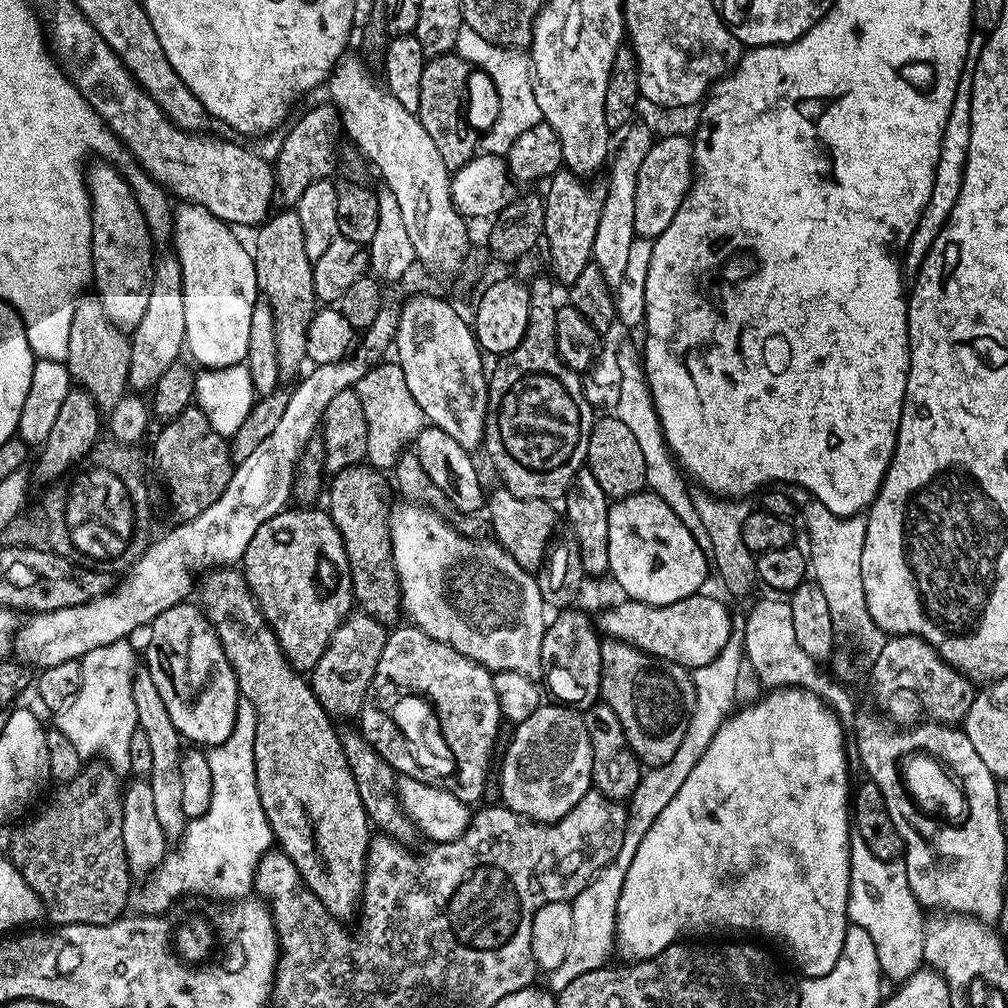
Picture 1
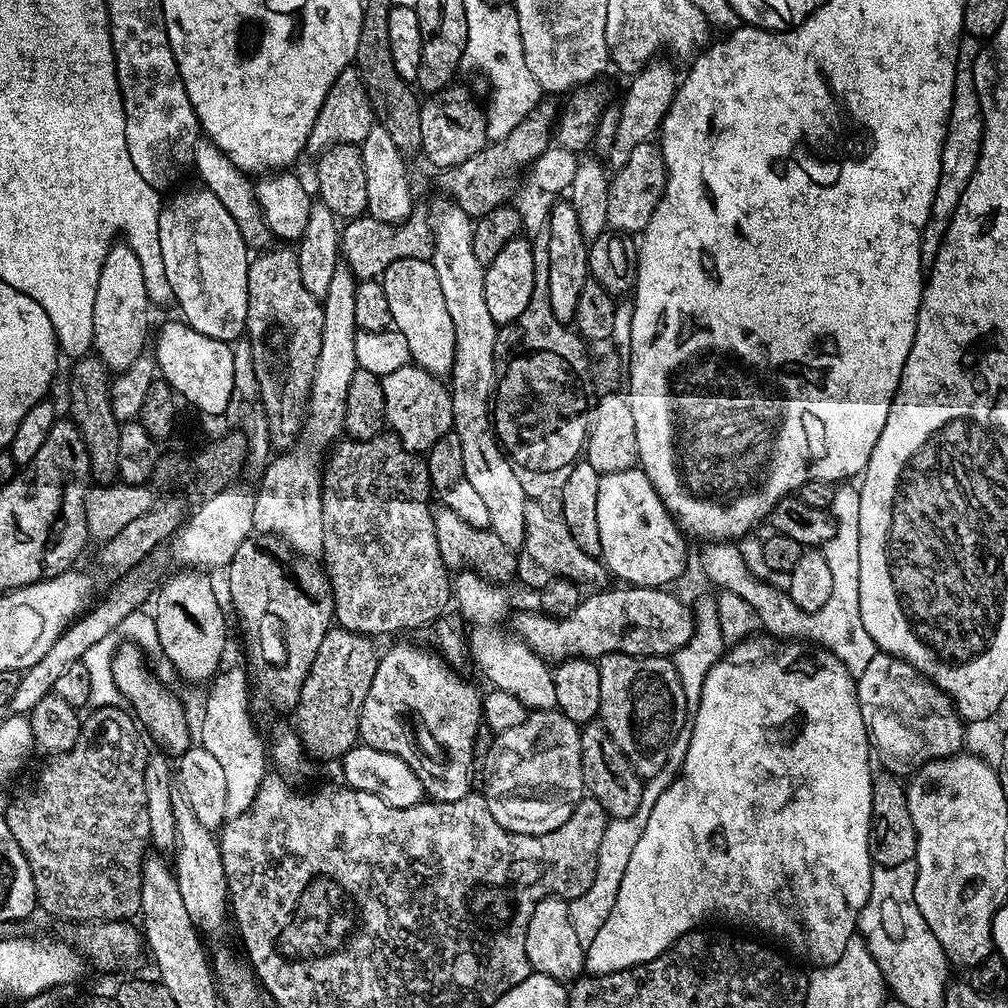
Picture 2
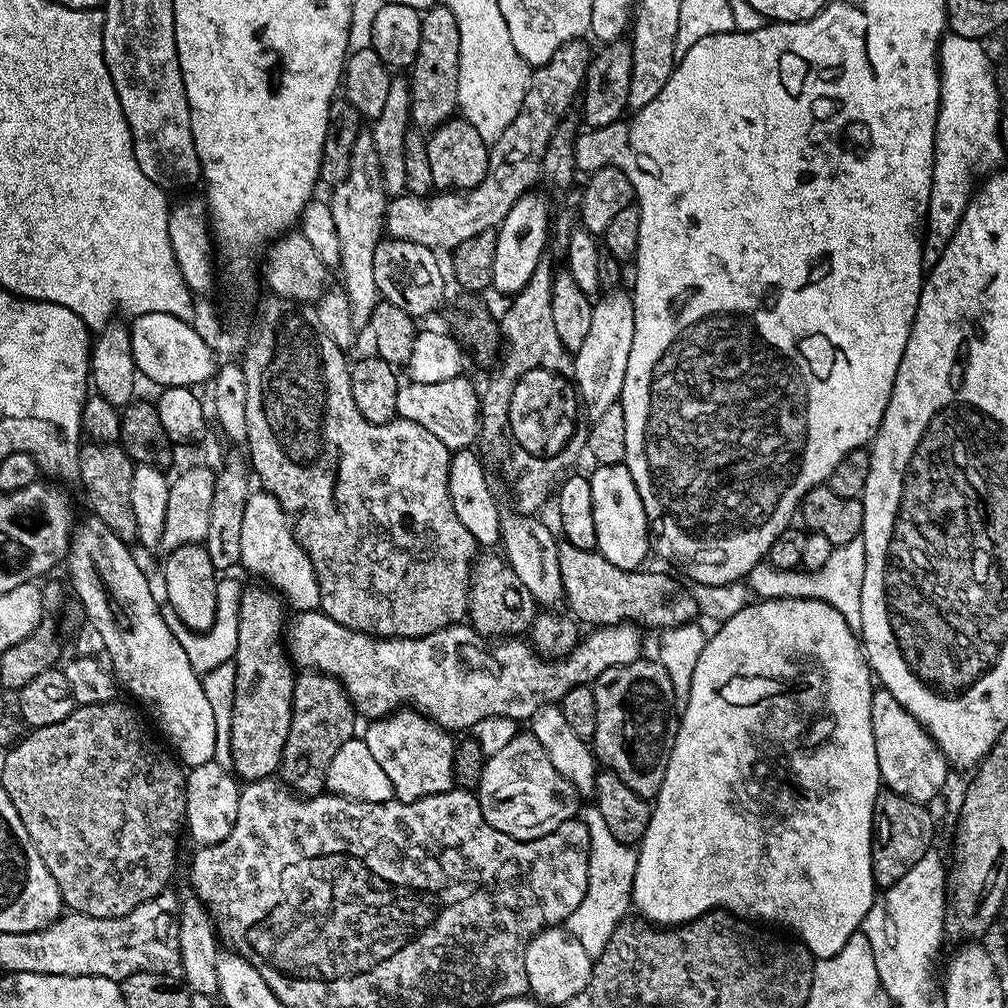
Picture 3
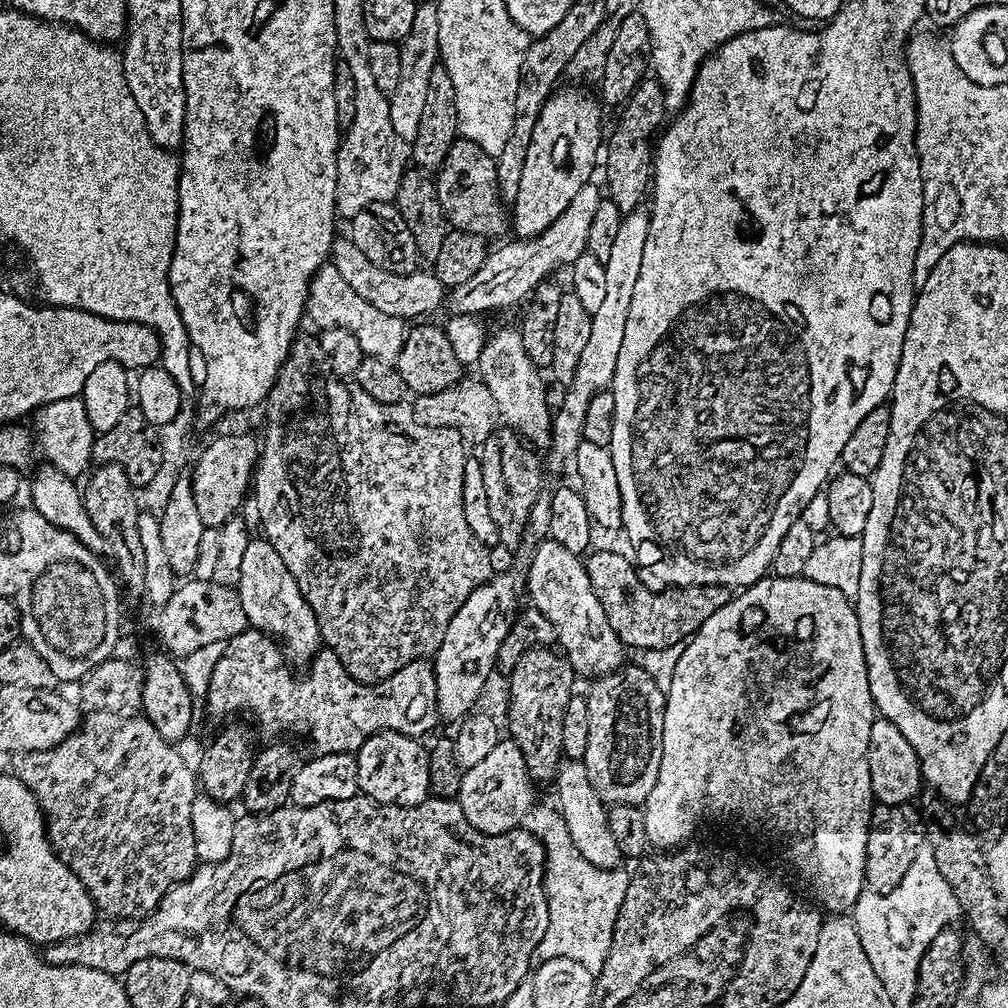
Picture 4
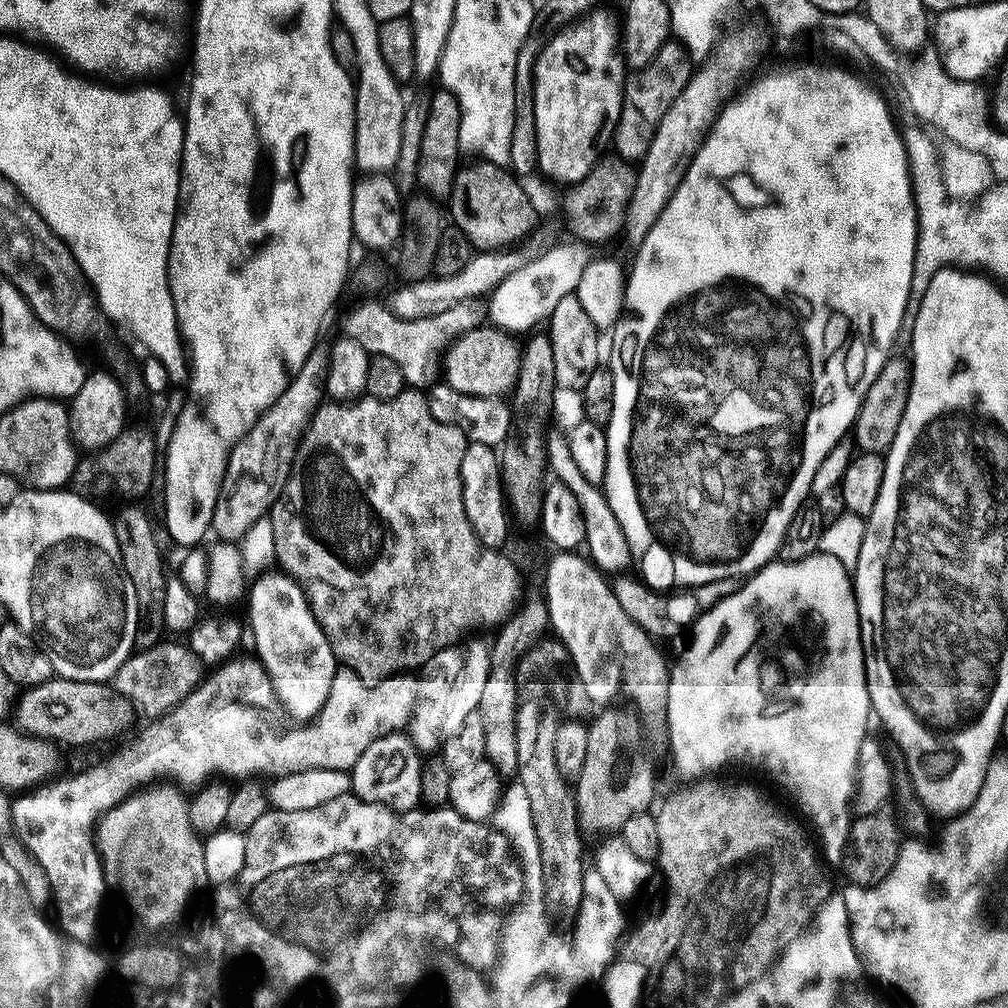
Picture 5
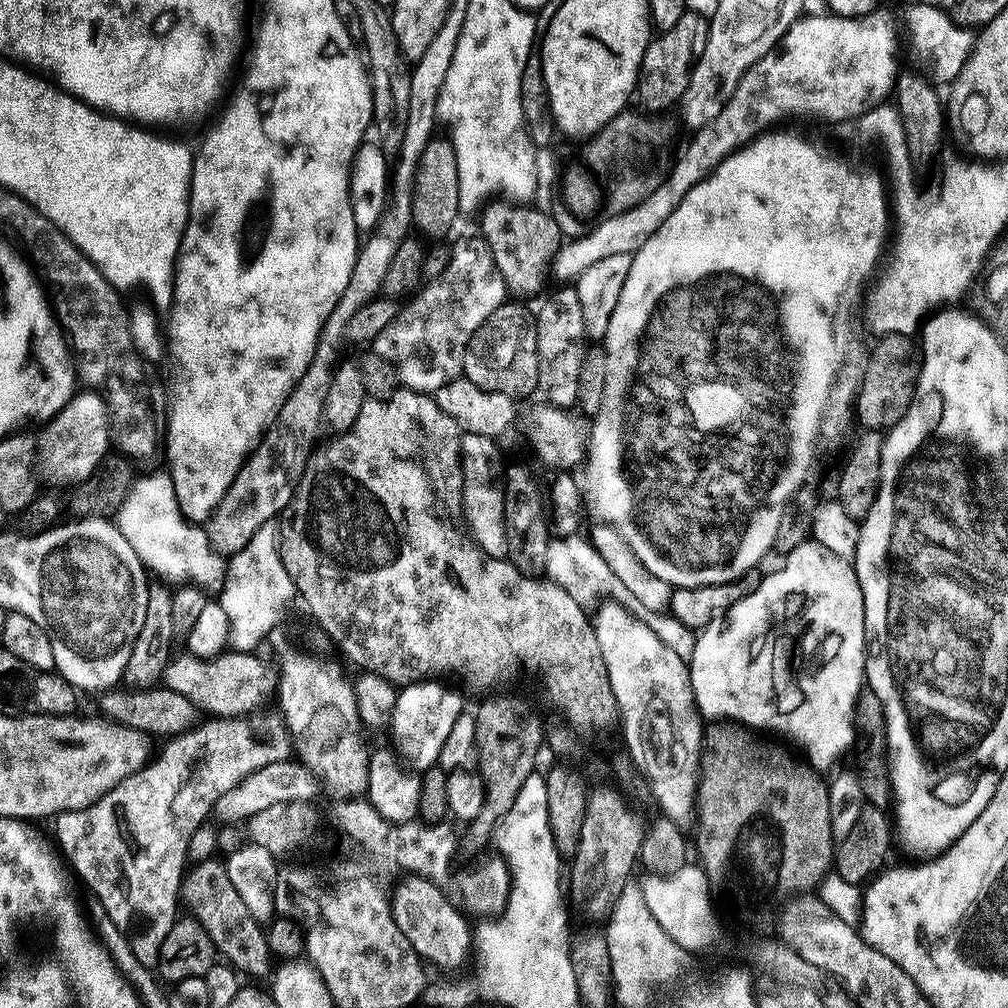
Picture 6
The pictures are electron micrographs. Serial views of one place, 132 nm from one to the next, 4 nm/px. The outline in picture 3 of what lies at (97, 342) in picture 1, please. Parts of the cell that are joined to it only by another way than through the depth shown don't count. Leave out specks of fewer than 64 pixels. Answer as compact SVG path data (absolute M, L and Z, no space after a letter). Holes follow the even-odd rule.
M88 442L81 447L78 484L79 487L84 487L84 496L92 507L91 515L106 525L119 540L125 542L136 540L134 506L130 506L130 478L134 478L134 461L119 443Z

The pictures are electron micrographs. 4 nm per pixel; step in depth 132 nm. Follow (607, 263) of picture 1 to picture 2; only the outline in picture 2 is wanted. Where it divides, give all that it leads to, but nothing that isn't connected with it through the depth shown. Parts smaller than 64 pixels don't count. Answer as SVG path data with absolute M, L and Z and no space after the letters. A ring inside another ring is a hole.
M657 58L636 73L629 81L629 88L624 96L624 100L619 103L620 120L612 150L608 158L607 165L613 171L620 171L622 166L626 166L627 159L633 154L638 146L647 143L655 137L660 129L660 124L664 120L665 114L672 105L678 87L678 75L676 76L670 63L664 58Z

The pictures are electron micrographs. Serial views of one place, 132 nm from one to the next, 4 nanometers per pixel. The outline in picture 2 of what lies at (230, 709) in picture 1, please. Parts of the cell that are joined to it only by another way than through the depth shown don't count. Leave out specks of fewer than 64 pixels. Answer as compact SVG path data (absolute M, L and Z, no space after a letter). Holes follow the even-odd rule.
M180 570L177 576L172 576L161 588L155 597L156 617L158 628L159 651L165 658L180 671L184 680L211 681L221 671L220 659L224 656L224 612L220 609L220 600L216 597L216 588L212 585L211 575L200 570Z

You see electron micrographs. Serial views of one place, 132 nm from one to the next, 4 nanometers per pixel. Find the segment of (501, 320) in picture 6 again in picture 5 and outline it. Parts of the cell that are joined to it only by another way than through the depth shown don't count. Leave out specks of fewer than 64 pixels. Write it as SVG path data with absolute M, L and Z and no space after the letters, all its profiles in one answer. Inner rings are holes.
M484 327L473 328L448 349L442 366L442 376L451 388L462 394L503 397L516 387L522 344L513 333L503 328Z

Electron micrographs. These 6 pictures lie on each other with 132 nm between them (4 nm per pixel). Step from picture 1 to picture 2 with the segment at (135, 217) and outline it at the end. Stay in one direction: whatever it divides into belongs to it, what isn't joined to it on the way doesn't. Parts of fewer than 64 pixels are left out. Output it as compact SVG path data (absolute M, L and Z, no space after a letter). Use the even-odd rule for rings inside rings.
M126 242L113 243L112 248L102 262L102 274L98 278L98 290L94 294L94 338L92 339L95 355L99 356L101 362L107 366L109 373L119 374L125 372L127 368L134 366L134 361L139 356L145 355L146 348L144 348L144 343L148 340L148 308L150 309L150 301L146 294L146 278L142 274L142 262L138 262L138 254L134 254L134 250Z

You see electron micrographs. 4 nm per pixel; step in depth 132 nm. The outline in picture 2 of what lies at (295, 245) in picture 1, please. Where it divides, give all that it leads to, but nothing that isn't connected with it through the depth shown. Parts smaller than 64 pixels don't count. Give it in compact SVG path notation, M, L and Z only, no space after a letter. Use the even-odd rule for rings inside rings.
M272 246L251 257L248 265L248 309L246 310L246 326L244 327L244 330L246 333L246 339L250 344L250 351L253 355L254 374L257 375L258 386L261 390L261 402L262 406L265 407L264 416L268 423L271 447L276 450L288 450L297 443L304 414L308 407L308 393L312 387L312 379L316 373L318 354L322 350L322 322L324 321L324 309L321 301L316 300L314 294L310 294L310 290L306 290L306 286L302 286L302 274L298 270L298 258L296 257L295 251L288 246L280 247L284 248L276 248L276 246Z

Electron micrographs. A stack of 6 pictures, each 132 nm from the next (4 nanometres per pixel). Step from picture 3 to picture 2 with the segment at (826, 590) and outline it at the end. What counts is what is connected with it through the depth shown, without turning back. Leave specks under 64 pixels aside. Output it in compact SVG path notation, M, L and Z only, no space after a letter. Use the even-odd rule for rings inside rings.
M855 491L845 494L837 494L830 509L830 515L836 521L836 535L823 545L822 551L826 562L830 566L832 575L832 593L828 599L830 603L837 604L836 608L828 608L828 612L803 612L800 607L791 600L787 591L778 589L768 580L759 580L751 573L740 556L737 545L732 542L708 542L704 548L704 576L712 584L717 584L717 589L738 594L748 605L758 612L761 619L761 629L767 630L773 637L779 632L816 632L816 636L832 636L836 628L844 628L844 624L852 624L852 620L844 620L840 612L848 612L852 616L852 608L849 605L860 604L858 602L858 502L859 495Z

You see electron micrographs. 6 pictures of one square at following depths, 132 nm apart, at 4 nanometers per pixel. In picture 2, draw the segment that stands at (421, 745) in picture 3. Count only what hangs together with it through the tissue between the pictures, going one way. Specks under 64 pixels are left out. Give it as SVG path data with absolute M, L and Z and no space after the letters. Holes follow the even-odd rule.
M396 644L385 656L383 653L376 666L374 682L366 694L366 702L368 708L372 708L372 696L376 696L376 716L380 716L380 720L392 720L392 716L396 716L396 720L392 720L388 728L400 728L400 720L404 720L400 712L408 712L408 708L412 708L412 712L420 712L420 716L428 720L428 728L436 732L436 740L440 740L440 744L444 744L448 752L444 752L444 764L432 764L432 760L424 760L424 764L420 764L420 777L426 778L423 781L424 790L433 801L453 804L470 792L468 783L472 780L472 751L476 748L476 735L482 732L482 696L481 693L476 693L474 685L467 684L462 677L452 673L455 672L453 665L441 659L435 651L432 652L415 648L412 644Z

